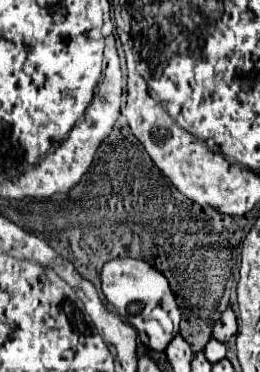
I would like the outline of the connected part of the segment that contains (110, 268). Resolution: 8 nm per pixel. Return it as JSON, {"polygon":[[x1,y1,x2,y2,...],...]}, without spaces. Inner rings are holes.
{"polygon":[[112,259,104,265,104,269,100,273,100,283,102,283,102,293,106,295,106,301,116,309,116,313,120,317,124,317,138,331,142,345,146,349,154,349,158,353,166,351,170,341,178,335,178,323,180,323,180,309,178,309,176,299,170,291,168,279,164,279,164,275,160,275,146,261,140,261,140,259],[156,307,166,311,166,315,172,319,174,331,170,335,164,333,164,329,160,327,158,321,148,319,150,313]]}

